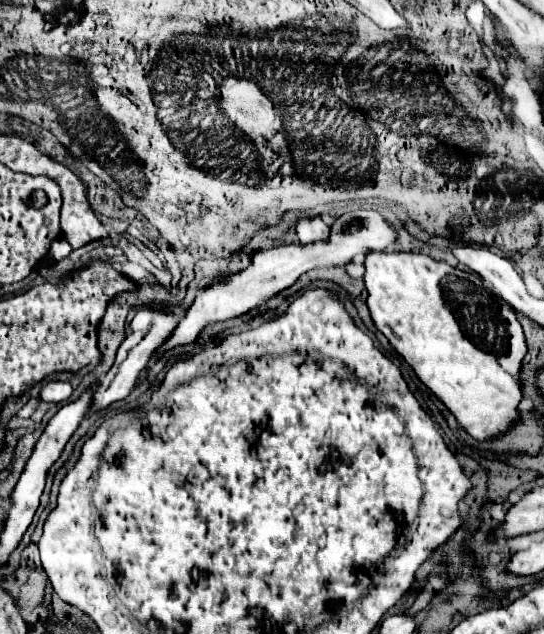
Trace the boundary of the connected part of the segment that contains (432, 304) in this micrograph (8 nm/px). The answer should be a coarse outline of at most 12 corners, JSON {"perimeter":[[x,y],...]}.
{"perimeter":[[367,252],[369,314],[475,440],[517,422],[525,336],[477,274]]}

